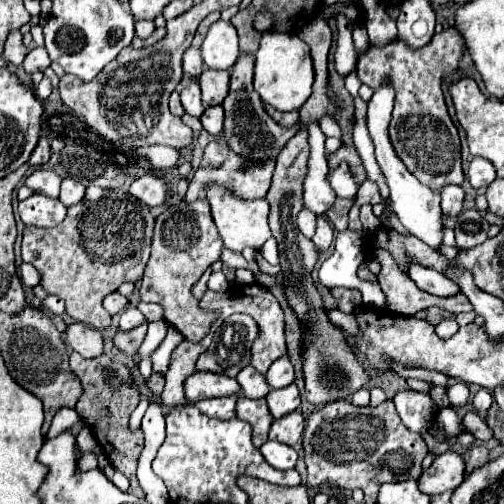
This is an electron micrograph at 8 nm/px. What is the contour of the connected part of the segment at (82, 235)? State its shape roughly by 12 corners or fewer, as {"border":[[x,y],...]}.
{"border":[[86,188],[54,228],[24,228],[22,260],[66,314],[110,326],[106,294],[138,282],[154,216]]}

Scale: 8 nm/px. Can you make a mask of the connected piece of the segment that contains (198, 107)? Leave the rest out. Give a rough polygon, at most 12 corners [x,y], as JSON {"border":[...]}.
{"border":[[196,80],[180,90],[182,106],[196,118],[202,116],[200,86]]}

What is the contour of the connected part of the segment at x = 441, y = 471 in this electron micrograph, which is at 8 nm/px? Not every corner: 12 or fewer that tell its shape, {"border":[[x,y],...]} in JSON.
{"border":[[444,452],[422,472],[418,486],[434,496],[464,480],[464,460]]}

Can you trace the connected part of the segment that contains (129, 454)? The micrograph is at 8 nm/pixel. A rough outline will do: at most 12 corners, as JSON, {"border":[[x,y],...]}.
{"border":[[108,354],[70,356],[84,386],[76,410],[110,464],[136,480],[142,430],[132,368]]}

